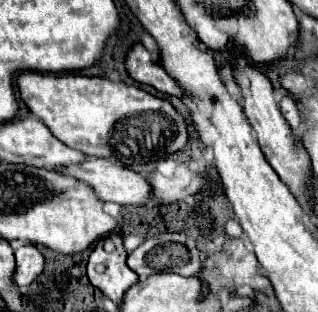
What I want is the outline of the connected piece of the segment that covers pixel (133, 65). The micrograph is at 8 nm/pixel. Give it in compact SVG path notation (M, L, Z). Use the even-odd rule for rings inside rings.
M134 44L126 54L126 72L140 84L152 86L170 96L182 96L180 86L164 72L158 62L158 54L144 48L144 44Z

